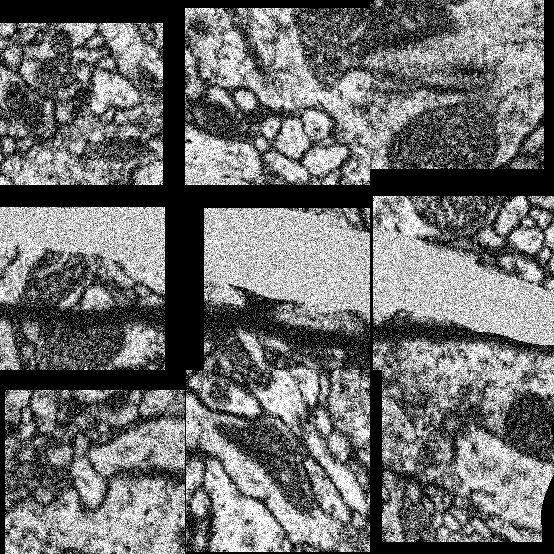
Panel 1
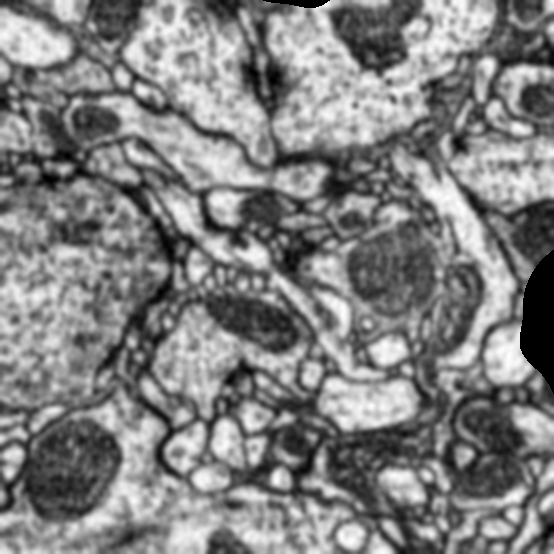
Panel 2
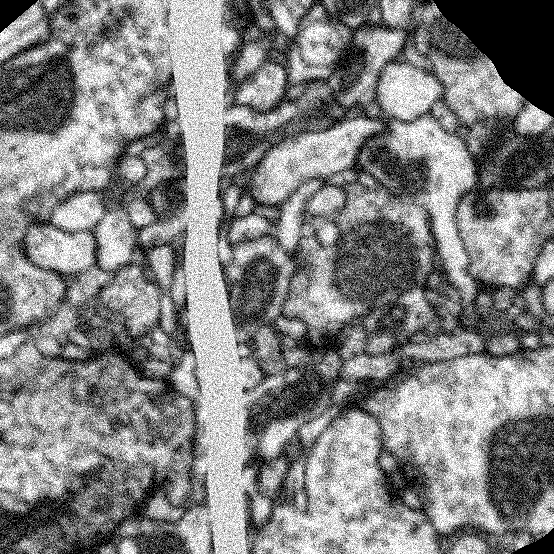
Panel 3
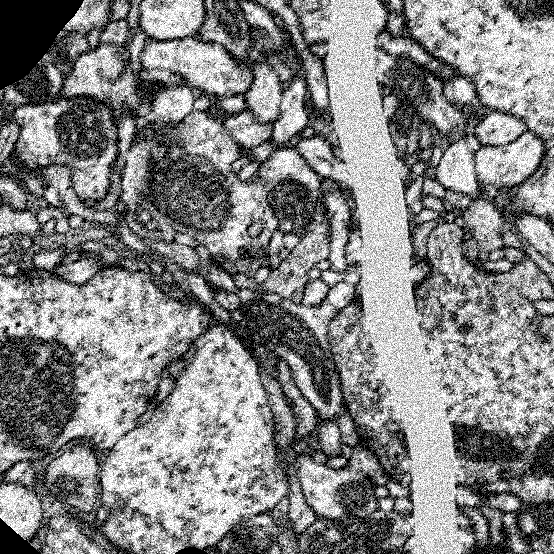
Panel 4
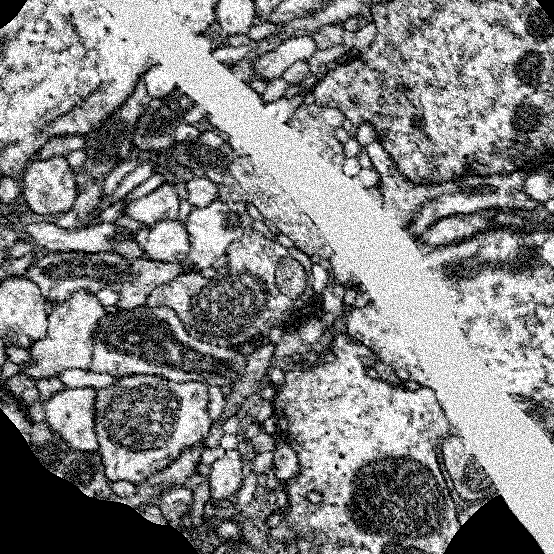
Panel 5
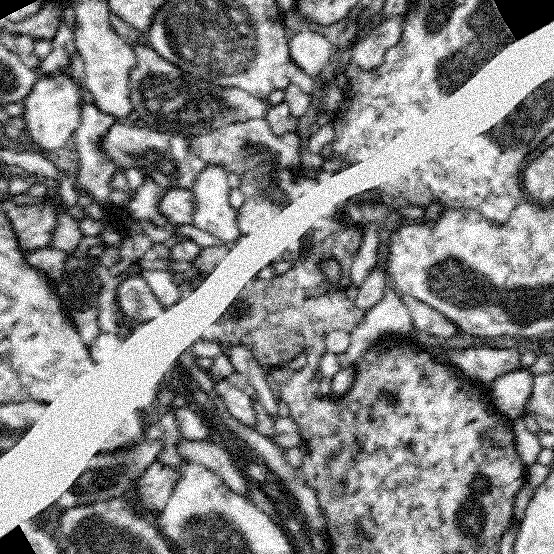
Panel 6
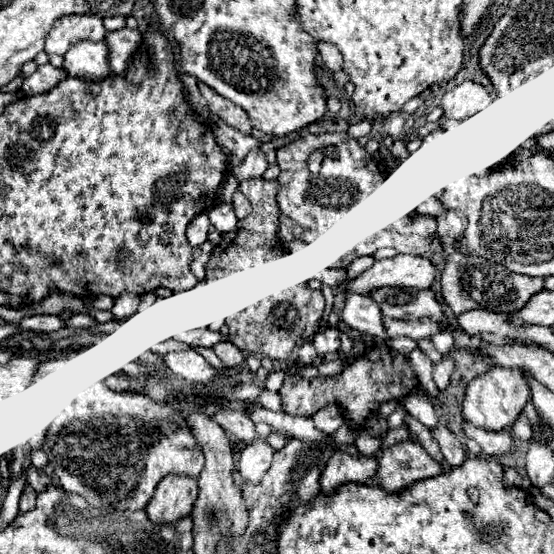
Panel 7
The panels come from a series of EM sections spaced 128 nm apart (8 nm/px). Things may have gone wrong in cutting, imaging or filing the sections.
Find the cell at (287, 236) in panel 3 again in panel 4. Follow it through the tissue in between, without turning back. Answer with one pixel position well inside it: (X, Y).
(263, 98)

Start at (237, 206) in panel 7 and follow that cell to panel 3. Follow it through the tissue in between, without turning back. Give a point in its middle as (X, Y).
(249, 374)

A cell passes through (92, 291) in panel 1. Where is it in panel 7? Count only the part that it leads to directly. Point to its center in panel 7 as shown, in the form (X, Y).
(361, 314)

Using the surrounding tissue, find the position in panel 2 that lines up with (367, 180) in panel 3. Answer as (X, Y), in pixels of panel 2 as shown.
(425, 346)

